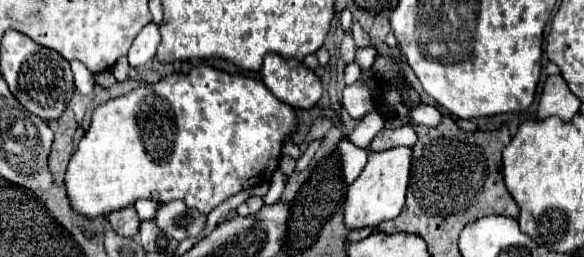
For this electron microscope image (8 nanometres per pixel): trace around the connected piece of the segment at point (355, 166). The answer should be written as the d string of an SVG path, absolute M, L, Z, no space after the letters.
M345 140L339 142L337 150L341 155L344 178L347 184L351 184L365 167L368 152L365 152L362 148L357 148L357 146L345 146L345 144L349 144L349 142L345 142Z

